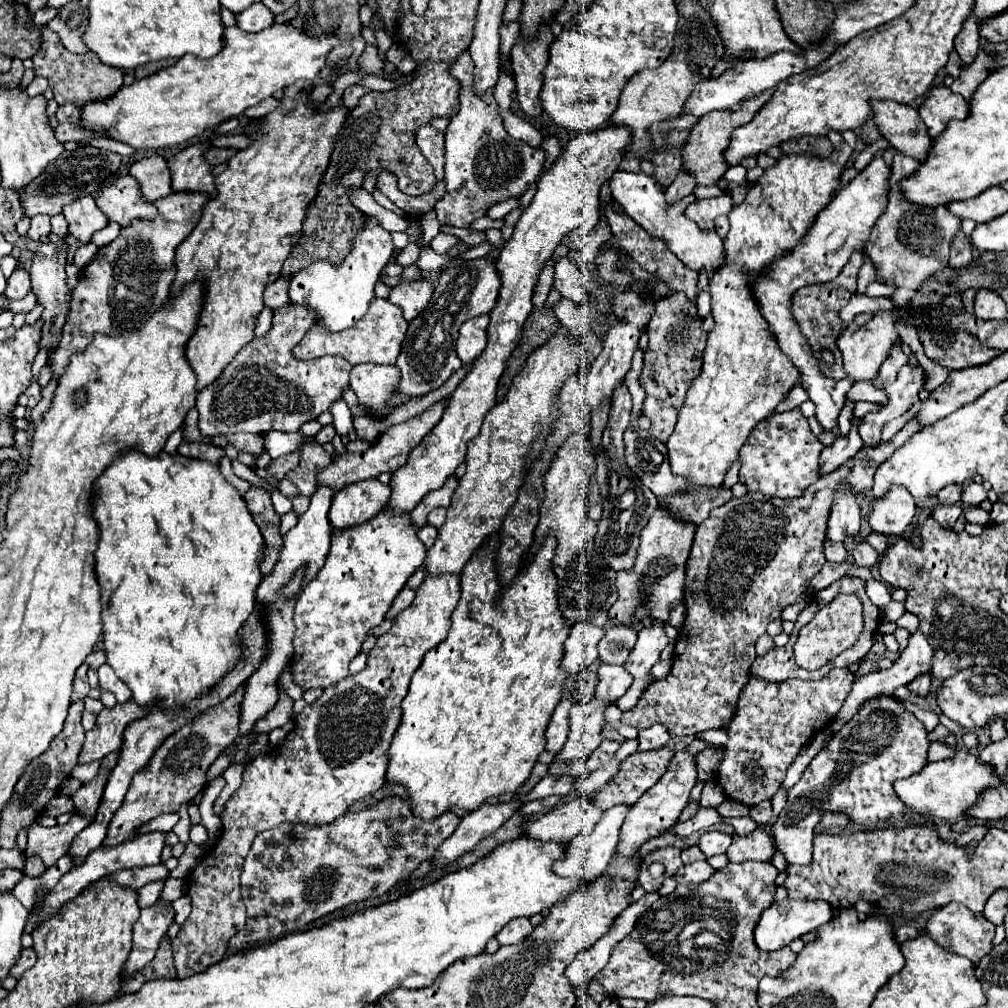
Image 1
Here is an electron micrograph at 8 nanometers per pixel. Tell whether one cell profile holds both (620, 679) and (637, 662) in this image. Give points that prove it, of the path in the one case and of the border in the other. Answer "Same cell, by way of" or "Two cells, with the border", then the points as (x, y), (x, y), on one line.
Two cells, with the border (615, 703), (626, 693), (633, 681), (632, 675), (623, 666)

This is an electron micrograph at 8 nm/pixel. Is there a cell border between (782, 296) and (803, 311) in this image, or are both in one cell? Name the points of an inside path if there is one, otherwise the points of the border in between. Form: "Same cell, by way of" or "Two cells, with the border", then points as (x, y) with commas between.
Two cells, with the border (812, 350), (807, 337), (802, 333), (801, 327), (794, 319), (792, 311), (793, 296), (799, 290), (802, 290), (802, 287), (830, 282)

